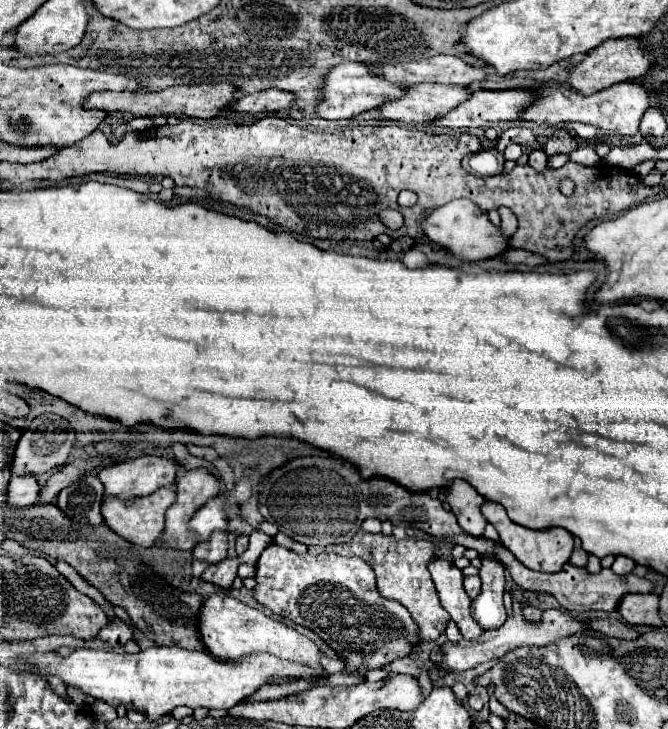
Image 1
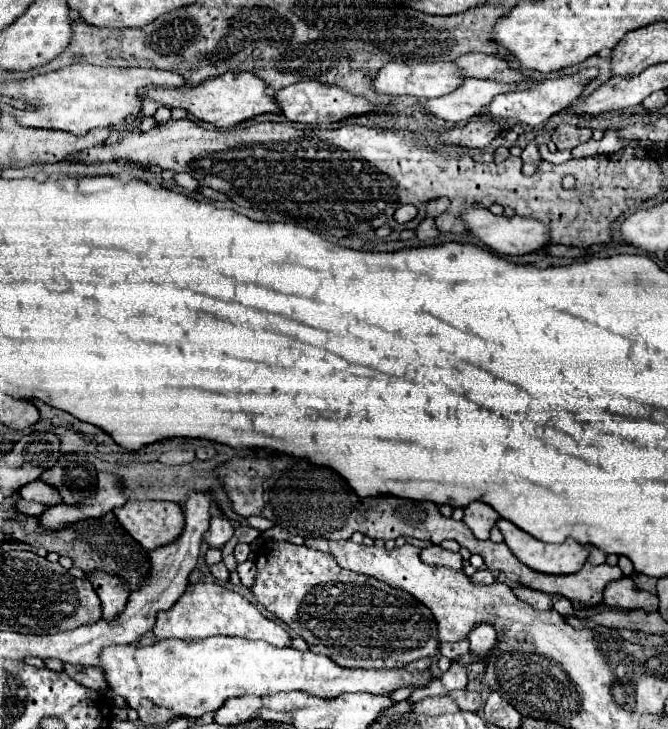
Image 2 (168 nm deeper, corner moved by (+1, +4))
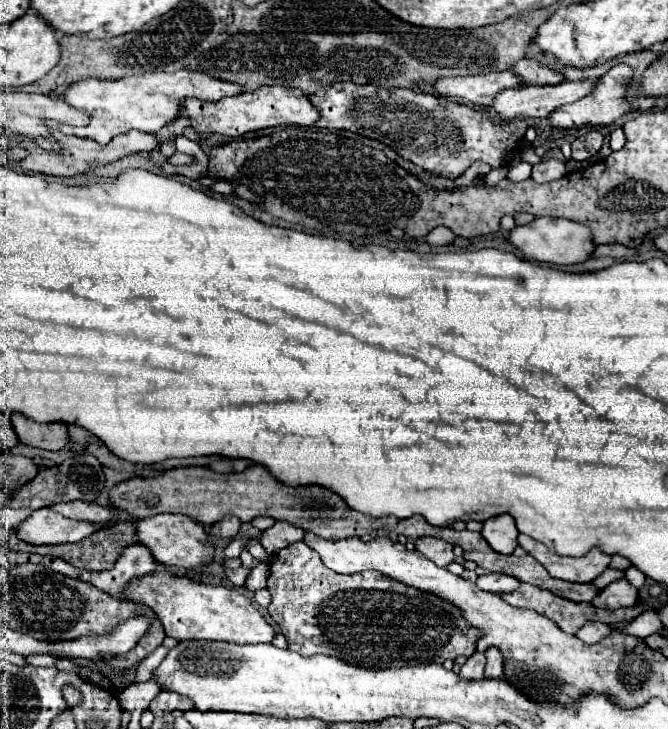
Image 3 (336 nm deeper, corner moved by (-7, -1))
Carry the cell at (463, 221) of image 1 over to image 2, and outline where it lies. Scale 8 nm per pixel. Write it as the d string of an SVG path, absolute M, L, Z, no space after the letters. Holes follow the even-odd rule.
M465 209L465 225L469 227L469 231L481 239L489 249L501 253L501 255L527 255L527 253L535 253L545 249L551 243L549 237L549 227L533 217L497 217L493 213L489 213L487 209Z

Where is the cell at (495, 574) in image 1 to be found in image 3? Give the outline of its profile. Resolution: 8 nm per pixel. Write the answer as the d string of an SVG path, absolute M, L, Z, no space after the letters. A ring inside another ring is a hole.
M491 646L485 652L487 656L487 664L485 664L485 678L501 678L503 676L503 656L501 652Z

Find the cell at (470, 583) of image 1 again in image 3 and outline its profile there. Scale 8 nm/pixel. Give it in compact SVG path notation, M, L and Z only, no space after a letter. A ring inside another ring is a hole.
M481 574L477 578L477 586L485 592L497 592L497 594L509 594L519 588L519 580L505 576L505 574Z

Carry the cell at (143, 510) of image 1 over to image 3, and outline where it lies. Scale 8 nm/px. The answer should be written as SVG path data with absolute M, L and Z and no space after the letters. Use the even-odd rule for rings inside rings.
M157 514L143 518L137 524L137 540L147 546L153 558L167 566L181 566L185 570L201 570L205 562L213 558L213 546L207 540L207 534L199 522L181 514Z

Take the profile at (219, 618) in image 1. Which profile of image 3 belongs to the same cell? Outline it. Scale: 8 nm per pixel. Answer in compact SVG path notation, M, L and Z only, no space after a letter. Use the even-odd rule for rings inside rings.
M147 574L147 576L143 576L143 578L135 580L135 582L131 582L131 586L127 588L125 594L127 594L129 600L137 600L137 598L141 598L141 602L145 602L147 606L151 606L153 612L157 614L157 618L161 620L161 624L165 626L165 634L171 636L171 638L175 638L175 640L179 640L179 642L181 642L181 640L223 640L223 642L233 642L233 644L259 644L259 642L271 642L271 640L275 638L275 630L273 630L273 626L259 614L259 610L253 606L253 602L251 602L247 596L243 596L241 592L233 590L233 588L213 586L213 584L203 584L203 582L193 582L193 580L187 578L187 576L177 576L177 578L173 578L171 574Z

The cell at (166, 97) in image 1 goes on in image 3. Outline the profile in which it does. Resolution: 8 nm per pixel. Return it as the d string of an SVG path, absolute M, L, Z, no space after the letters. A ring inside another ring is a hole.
M259 86L251 92L241 92L237 96L221 98L219 102L201 102L197 98L185 98L185 110L191 120L195 132L217 132L227 136L243 136L253 130L281 126L281 124L299 124L311 126L319 114L313 110L313 104L307 100L307 94L301 90L285 88L285 86Z

